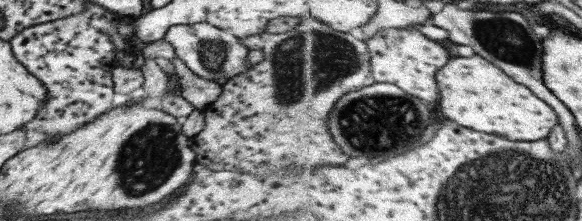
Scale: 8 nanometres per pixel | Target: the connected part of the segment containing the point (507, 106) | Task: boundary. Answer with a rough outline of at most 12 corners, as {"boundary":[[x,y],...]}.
{"boundary":[[483,56],[439,72],[461,126],[543,140],[559,116]]}

